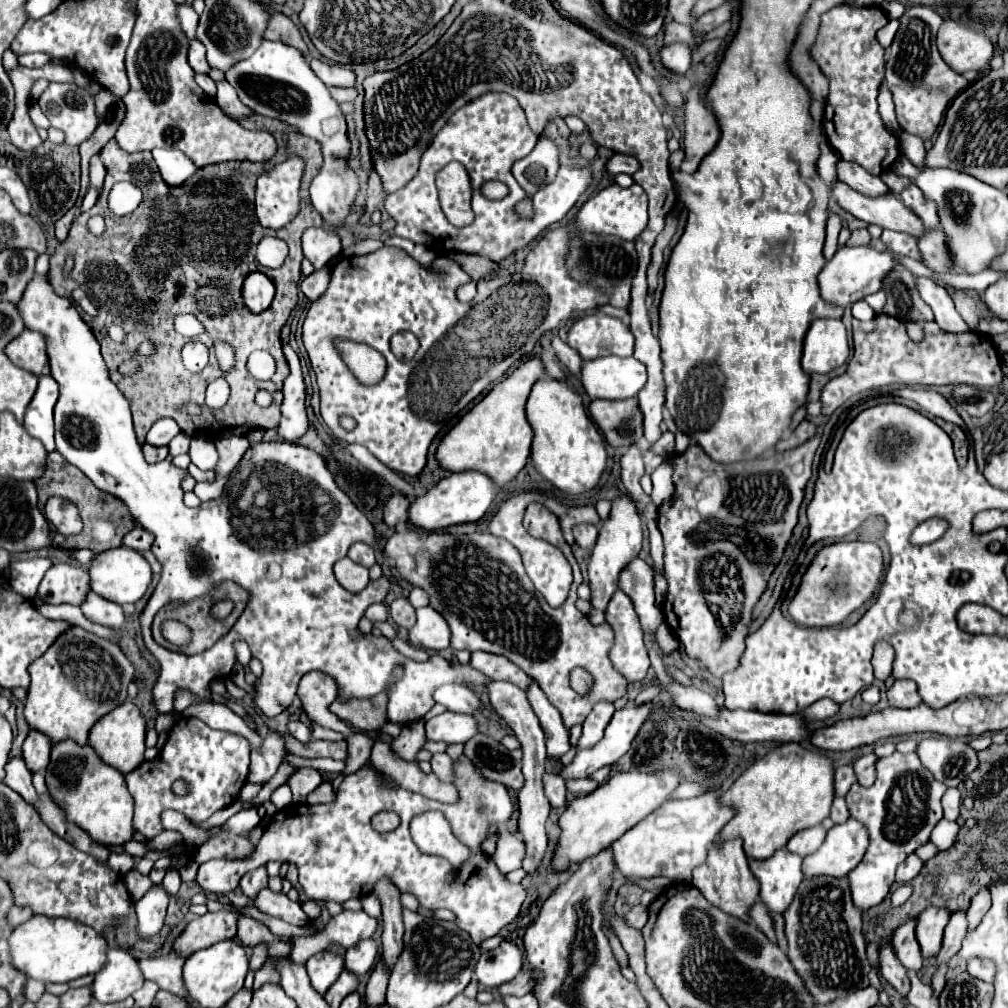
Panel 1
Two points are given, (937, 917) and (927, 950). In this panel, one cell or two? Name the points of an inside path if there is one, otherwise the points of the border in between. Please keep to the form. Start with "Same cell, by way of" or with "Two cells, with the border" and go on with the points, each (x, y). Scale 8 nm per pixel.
Same cell, by way of (934, 934)

